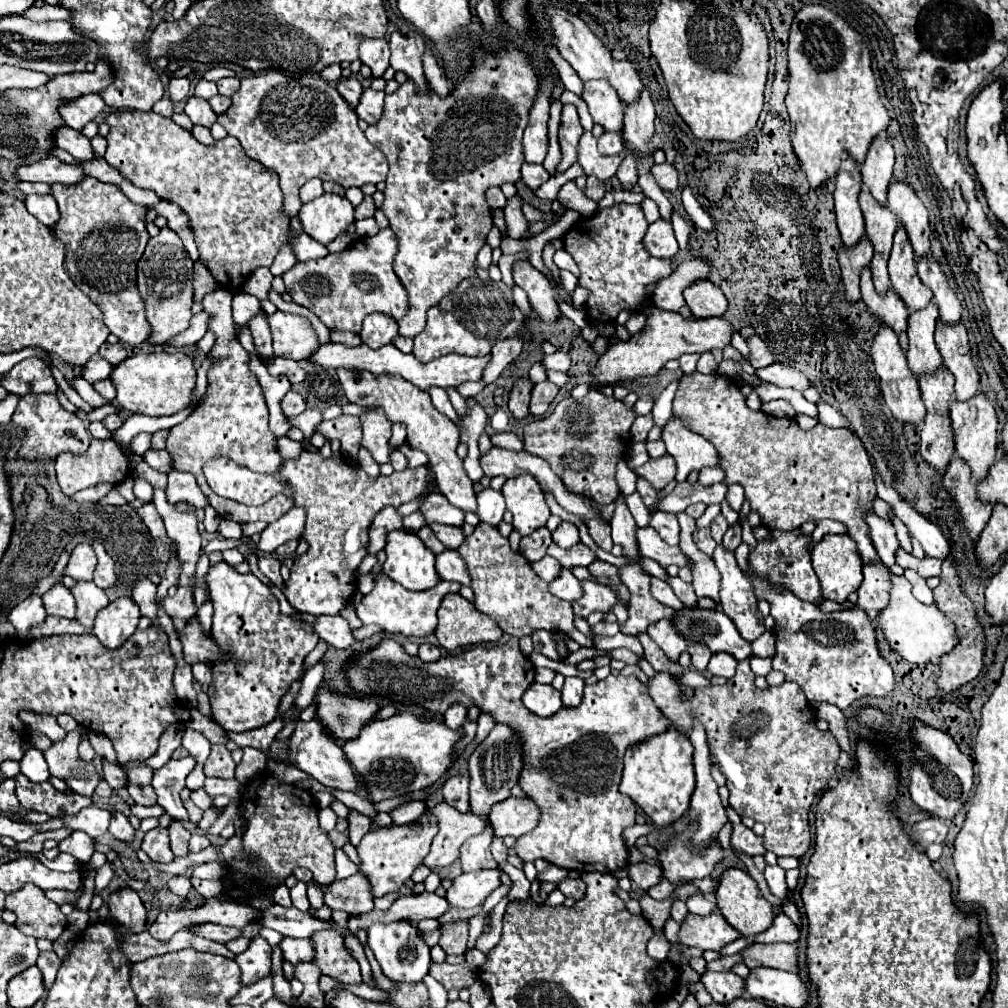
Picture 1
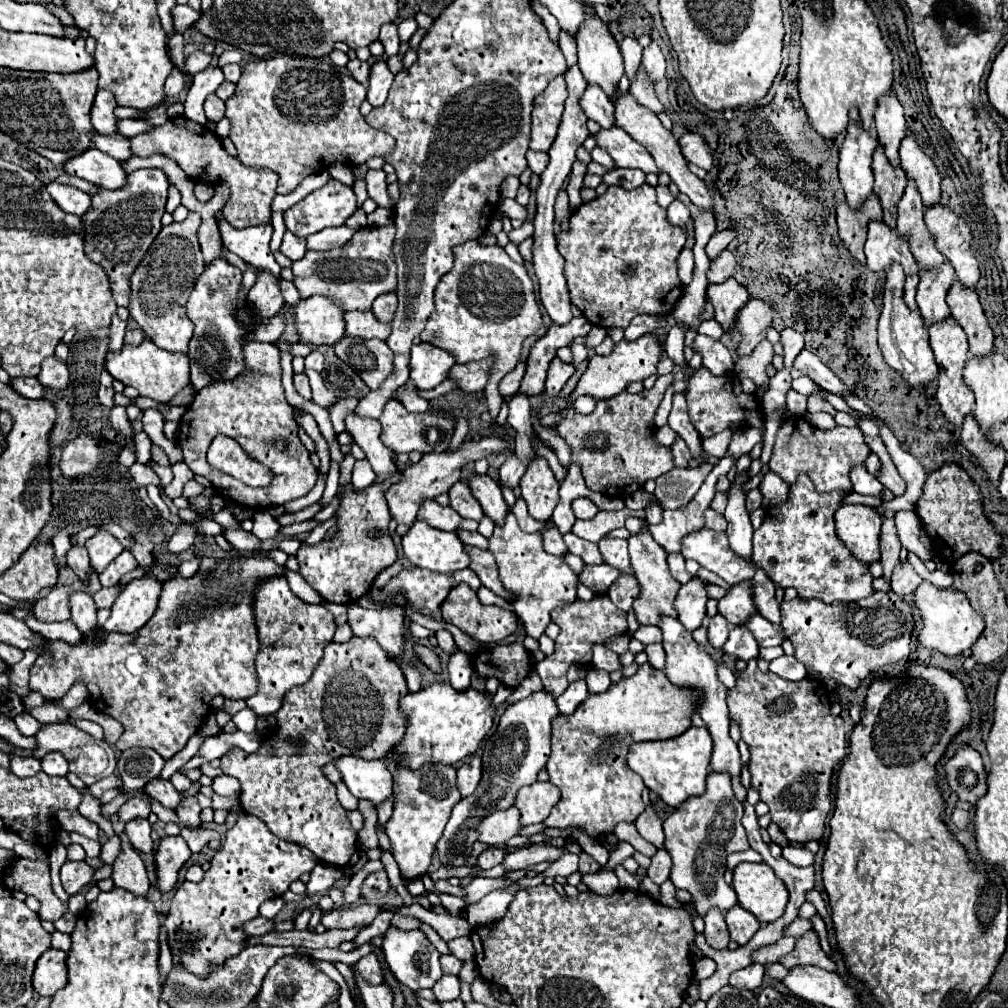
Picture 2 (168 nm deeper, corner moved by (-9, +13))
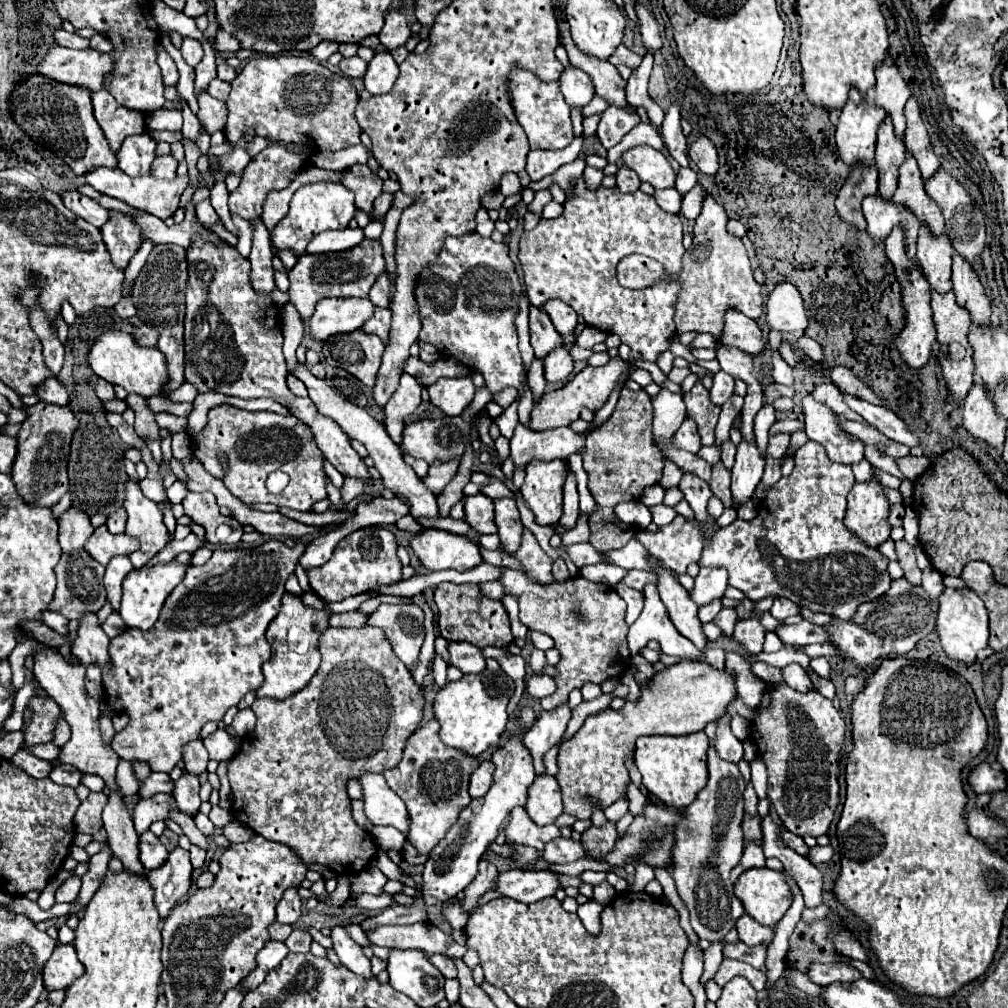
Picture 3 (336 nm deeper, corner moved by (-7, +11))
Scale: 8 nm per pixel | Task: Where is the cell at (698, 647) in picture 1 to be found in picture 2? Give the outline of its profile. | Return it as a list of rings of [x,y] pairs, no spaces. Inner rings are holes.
[[[715,614],[713,618],[707,620],[707,638],[715,650],[723,648],[727,634],[729,634],[729,622],[721,614]]]

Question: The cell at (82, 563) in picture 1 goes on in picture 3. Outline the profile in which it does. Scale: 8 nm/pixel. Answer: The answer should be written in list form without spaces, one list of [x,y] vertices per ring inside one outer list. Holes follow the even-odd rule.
[[[99,526],[95,528],[93,536],[85,542],[85,550],[103,566],[107,566],[107,562],[113,556],[119,554],[133,554],[135,550],[139,550],[139,540],[131,538],[127,534],[111,534],[107,530],[107,526]]]

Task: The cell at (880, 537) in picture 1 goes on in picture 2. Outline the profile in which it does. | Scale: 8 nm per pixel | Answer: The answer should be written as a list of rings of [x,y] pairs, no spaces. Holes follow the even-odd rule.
[[[857,466],[853,468],[851,472],[851,482],[853,482],[853,490],[859,492],[859,494],[865,494],[865,496],[873,496],[877,500],[883,500],[883,484],[873,478],[863,466]]]

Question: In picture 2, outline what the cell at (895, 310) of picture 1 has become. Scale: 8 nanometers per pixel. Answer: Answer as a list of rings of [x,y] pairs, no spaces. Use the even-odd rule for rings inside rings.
[[[871,222],[865,242],[865,256],[867,256],[867,266],[873,272],[885,272],[893,264],[899,264],[905,270],[903,300],[909,306],[909,310],[917,310],[915,290],[919,282],[919,268],[905,240],[899,238],[897,230],[891,230],[883,222]]]

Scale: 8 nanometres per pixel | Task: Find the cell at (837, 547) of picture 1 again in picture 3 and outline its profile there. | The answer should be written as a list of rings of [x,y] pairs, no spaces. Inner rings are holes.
[[[873,474],[867,482],[855,482],[847,496],[845,526],[863,538],[869,546],[879,546],[889,538],[889,500],[883,484]]]

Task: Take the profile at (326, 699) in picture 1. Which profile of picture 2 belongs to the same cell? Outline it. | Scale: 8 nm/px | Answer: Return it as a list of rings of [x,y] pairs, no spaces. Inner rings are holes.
[[[351,638],[345,644],[329,644],[325,646],[325,654],[315,668],[311,680],[303,686],[297,686],[285,694],[283,706],[279,708],[277,716],[277,732],[273,734],[273,744],[265,740],[255,754],[241,752],[235,748],[221,758],[223,774],[235,776],[241,782],[241,808],[247,814],[261,818],[267,828],[287,842],[301,844],[309,848],[321,862],[331,866],[347,866],[351,854],[357,850],[355,838],[357,832],[351,828],[347,820],[345,808],[339,804],[335,796],[335,784],[331,784],[323,774],[321,766],[333,762],[343,754],[363,756],[367,760],[383,758],[405,734],[405,720],[399,712],[399,698],[405,696],[407,684],[401,668],[385,654],[373,638]],[[299,742],[303,748],[297,750],[289,744]],[[281,800],[285,800],[285,808],[275,808]]]

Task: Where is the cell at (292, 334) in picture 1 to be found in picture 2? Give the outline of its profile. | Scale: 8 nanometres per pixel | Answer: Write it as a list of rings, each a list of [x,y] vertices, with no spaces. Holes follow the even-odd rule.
[[[309,296],[293,306],[293,324],[299,340],[311,346],[333,346],[345,332],[343,310],[325,296]]]

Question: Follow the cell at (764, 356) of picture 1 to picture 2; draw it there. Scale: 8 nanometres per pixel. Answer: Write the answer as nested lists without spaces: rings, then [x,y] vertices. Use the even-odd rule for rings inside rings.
[[[785,328],[781,332],[781,344],[783,344],[783,364],[787,372],[791,372],[793,368],[793,360],[797,358],[797,354],[803,350],[803,336],[791,328]]]

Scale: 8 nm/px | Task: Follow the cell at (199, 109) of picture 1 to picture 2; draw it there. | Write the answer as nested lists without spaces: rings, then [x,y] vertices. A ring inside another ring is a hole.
[[[209,94],[203,106],[205,106],[207,120],[211,120],[211,122],[219,122],[225,116],[225,104],[221,102],[221,98],[217,94]]]

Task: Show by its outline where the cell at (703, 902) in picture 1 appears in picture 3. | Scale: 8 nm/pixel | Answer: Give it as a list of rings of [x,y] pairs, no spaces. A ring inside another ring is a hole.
[[[715,942],[709,946],[709,950],[705,950],[705,972],[703,972],[703,982],[711,980],[713,974],[717,972],[717,966],[723,960],[723,952],[721,952],[721,942]]]

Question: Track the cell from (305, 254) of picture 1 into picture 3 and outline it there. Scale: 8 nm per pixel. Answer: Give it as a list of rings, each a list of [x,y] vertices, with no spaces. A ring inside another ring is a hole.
[[[345,228],[345,230],[327,230],[323,234],[317,234],[309,246],[309,254],[323,254],[323,252],[343,252],[355,248],[363,240],[361,228]]]

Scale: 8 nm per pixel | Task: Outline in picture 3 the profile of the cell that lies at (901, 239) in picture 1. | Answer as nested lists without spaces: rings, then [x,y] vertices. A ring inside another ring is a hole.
[[[907,154],[903,166],[899,166],[899,184],[893,194],[893,202],[901,202],[913,210],[913,214],[925,222],[935,234],[943,232],[943,214],[939,204],[925,192],[923,176],[911,154]]]

